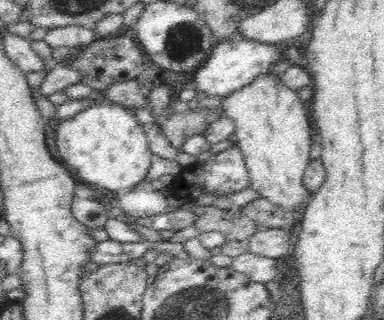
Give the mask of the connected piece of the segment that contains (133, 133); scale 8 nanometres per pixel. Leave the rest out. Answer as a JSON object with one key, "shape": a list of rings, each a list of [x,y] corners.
{"shape":[[[99,94],[96,95],[98,95],[102,100],[104,100],[103,103],[100,103],[99,105],[92,105],[91,107],[80,111],[71,119],[59,119],[59,123],[57,123],[57,126],[55,127],[55,136],[57,137],[56,148],[58,148],[60,158],[62,158],[63,163],[66,164],[66,166],[70,166],[72,171],[78,175],[78,178],[80,178],[82,184],[86,184],[90,188],[98,189],[99,191],[104,192],[105,194],[109,194],[110,196],[118,197],[121,194],[130,193],[135,187],[138,187],[147,178],[148,172],[150,171],[151,165],[153,163],[152,158],[154,155],[149,149],[149,144],[143,129],[143,125],[136,120],[134,113],[128,111],[128,108],[122,106],[121,104],[116,104],[115,102],[111,102],[111,100],[105,100],[105,98],[103,98]]]}

